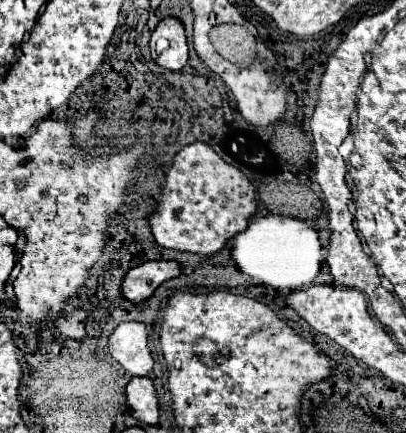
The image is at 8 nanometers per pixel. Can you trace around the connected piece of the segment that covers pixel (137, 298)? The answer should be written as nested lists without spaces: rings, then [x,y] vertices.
[[[145,261],[133,267],[123,279],[123,295],[131,303],[143,303],[155,289],[181,275],[181,265],[177,261]]]

